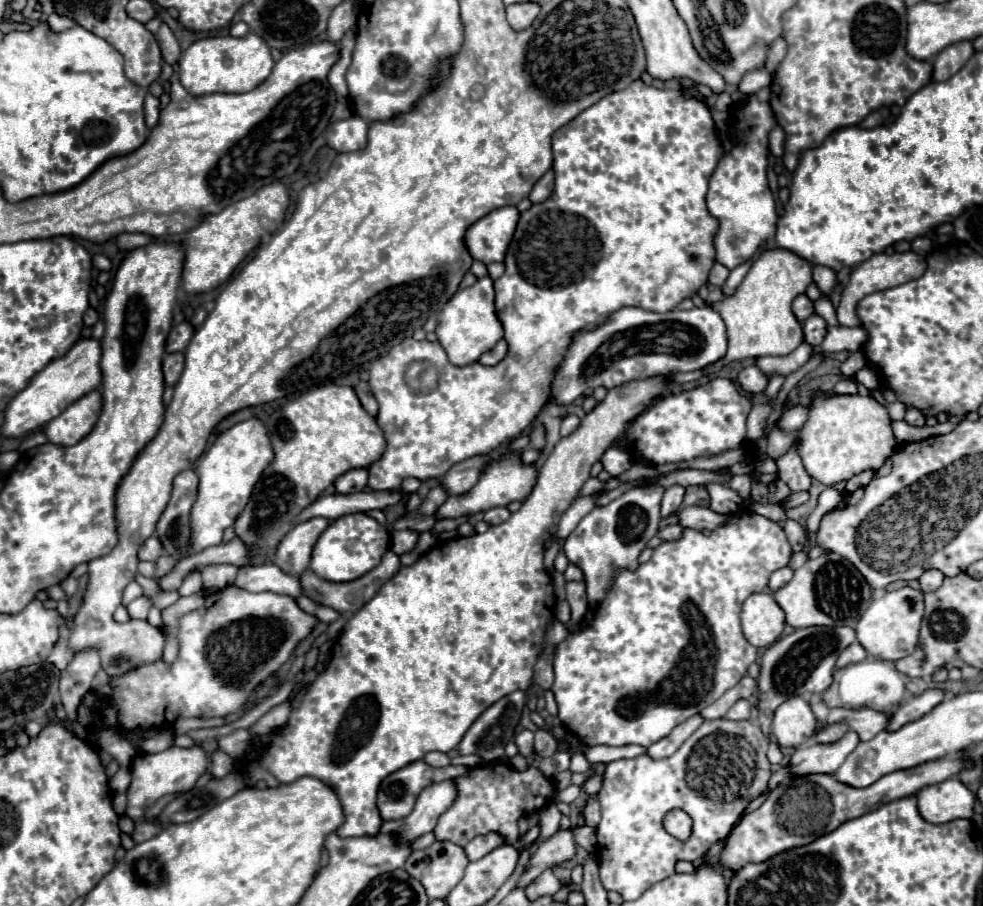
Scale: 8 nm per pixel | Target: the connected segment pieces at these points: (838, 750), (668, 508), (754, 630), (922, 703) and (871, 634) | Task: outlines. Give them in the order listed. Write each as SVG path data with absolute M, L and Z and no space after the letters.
M851 730L835 744L811 744L795 750L789 758L789 776L835 774L845 758L859 744L859 736Z
M671 486L665 490L663 502L661 502L661 518L667 518L671 514L675 514L681 508L685 496L685 488L683 486Z
M751 594L743 602L741 626L751 646L765 648L781 636L785 628L785 612L771 594Z
M927 690L927 692L919 694L919 696L909 698L907 702L899 704L893 710L893 714L891 714L889 724L887 724L885 730L887 732L897 732L905 724L919 720L921 716L925 716L927 712L931 712L943 698L945 698L945 692L941 692L941 690Z
M901 588L895 592L887 592L883 598L873 600L867 612L857 622L857 628L855 628L857 640L873 658L897 662L915 650L921 618L923 618L923 592L921 590Z

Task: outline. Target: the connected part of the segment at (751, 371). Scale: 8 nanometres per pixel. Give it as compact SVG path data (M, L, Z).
M749 366L739 372L737 384L741 386L743 392L753 394L753 396L761 396L769 384L769 378L757 366Z

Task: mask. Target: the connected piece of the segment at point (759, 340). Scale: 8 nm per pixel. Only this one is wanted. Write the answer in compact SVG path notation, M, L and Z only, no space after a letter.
M767 248L765 252L761 252L743 284L739 286L739 292L735 292L731 300L723 298L719 304L715 304L715 310L721 314L727 326L729 348L723 360L709 366L709 372L717 372L737 358L785 356L793 352L803 342L803 330L791 312L791 302L797 296L805 294L809 284L811 264L807 260L783 248Z

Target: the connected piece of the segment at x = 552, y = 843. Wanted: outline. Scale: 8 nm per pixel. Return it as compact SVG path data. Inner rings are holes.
M575 828L557 832L551 840L547 840L545 844L539 846L539 850L535 852L535 856L529 860L529 866L527 866L527 870L521 876L521 880L519 880L517 886L525 888L527 884L531 884L547 868L555 868L555 866L571 860L575 856L575 850L577 850Z

